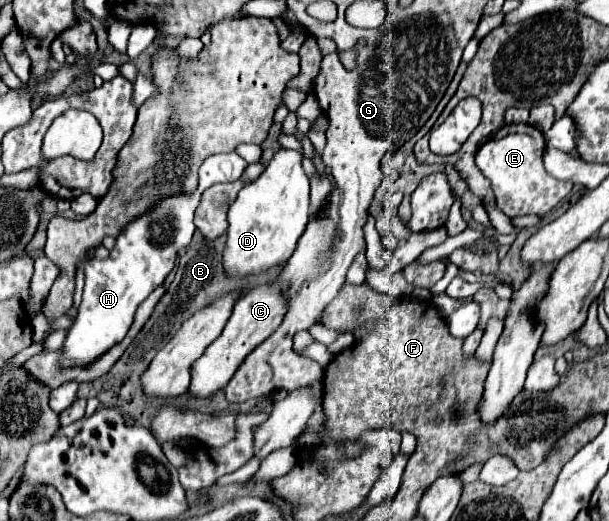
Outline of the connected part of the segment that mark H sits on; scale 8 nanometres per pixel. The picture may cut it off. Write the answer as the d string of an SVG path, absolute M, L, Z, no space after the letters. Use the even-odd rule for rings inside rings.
M235 152L207 156L207 160L199 168L199 184L195 192L191 192L191 196L169 196L167 200L159 200L159 204L155 204L151 212L145 212L143 216L139 216L139 220L133 220L131 224L127 224L127 228L123 228L123 232L117 236L115 248L105 260L99 260L95 256L85 258L83 300L79 306L79 314L69 326L65 342L59 348L61 368L85 368L125 338L137 306L165 282L175 266L179 250L191 244L195 234L193 214L199 206L203 190L219 182L239 180L245 166L247 162Z

